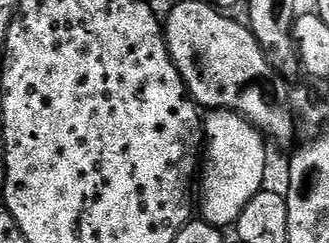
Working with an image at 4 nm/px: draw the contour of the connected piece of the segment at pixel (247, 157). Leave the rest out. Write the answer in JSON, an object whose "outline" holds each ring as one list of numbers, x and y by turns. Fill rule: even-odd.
{"outline":[[216,109,206,114,203,122,205,134,205,160,201,165,201,177,203,173,203,198,198,198,197,209,201,212,202,220,208,221,210,225,220,227,234,226,238,221,241,211,263,188,265,161,269,150,268,142,259,130,253,128,246,119,240,117,238,113,230,113,227,109]]}

